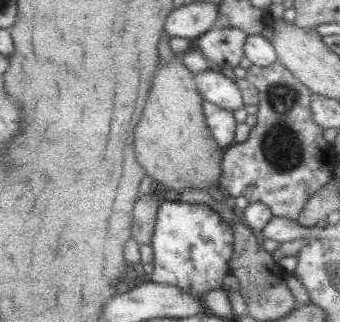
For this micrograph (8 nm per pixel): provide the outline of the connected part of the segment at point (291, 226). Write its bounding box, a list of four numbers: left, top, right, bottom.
[261,216,321,243]

